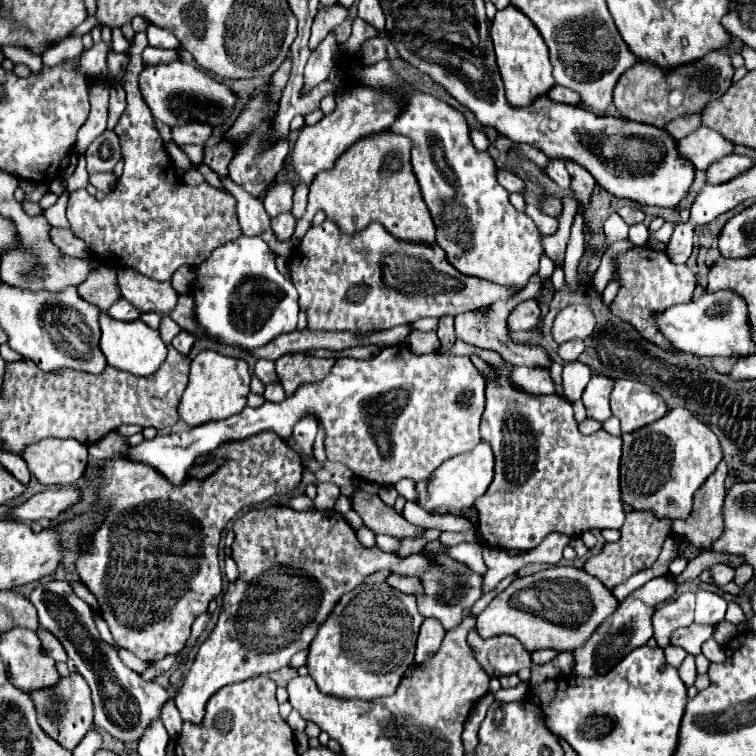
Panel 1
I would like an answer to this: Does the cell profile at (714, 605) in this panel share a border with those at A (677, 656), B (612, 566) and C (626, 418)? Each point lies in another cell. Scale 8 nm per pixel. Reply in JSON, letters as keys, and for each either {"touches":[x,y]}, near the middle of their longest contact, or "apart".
{"A":"apart","B":"apart","C":"apart"}

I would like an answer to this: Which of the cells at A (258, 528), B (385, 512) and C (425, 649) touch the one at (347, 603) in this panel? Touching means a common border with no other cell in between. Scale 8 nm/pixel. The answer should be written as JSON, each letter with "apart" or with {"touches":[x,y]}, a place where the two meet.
{"A":{"touches":[331,611]},"B":"apart","C":{"touches":[416,640]}}

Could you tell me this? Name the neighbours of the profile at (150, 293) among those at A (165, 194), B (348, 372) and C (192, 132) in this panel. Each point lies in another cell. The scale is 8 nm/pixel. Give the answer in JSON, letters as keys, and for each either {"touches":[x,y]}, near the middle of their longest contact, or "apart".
{"A":{"touches":[142,274]},"B":"apart","C":"apart"}

